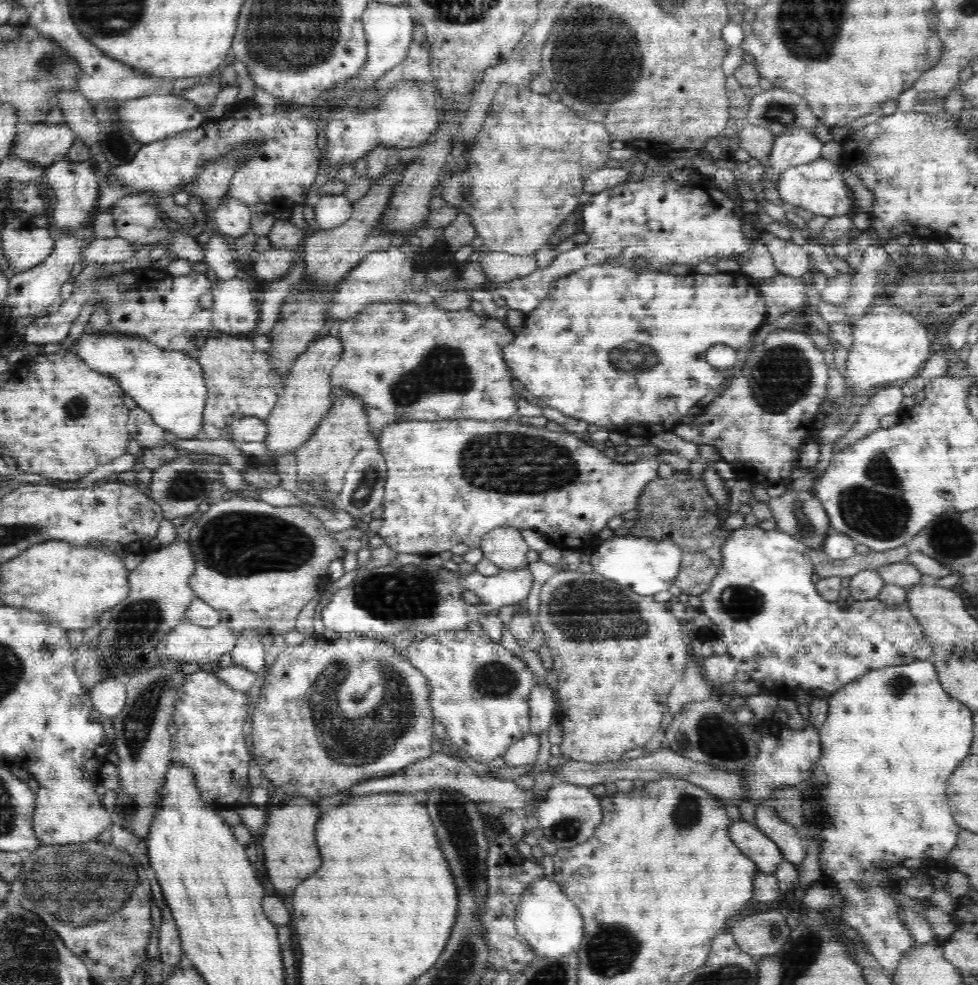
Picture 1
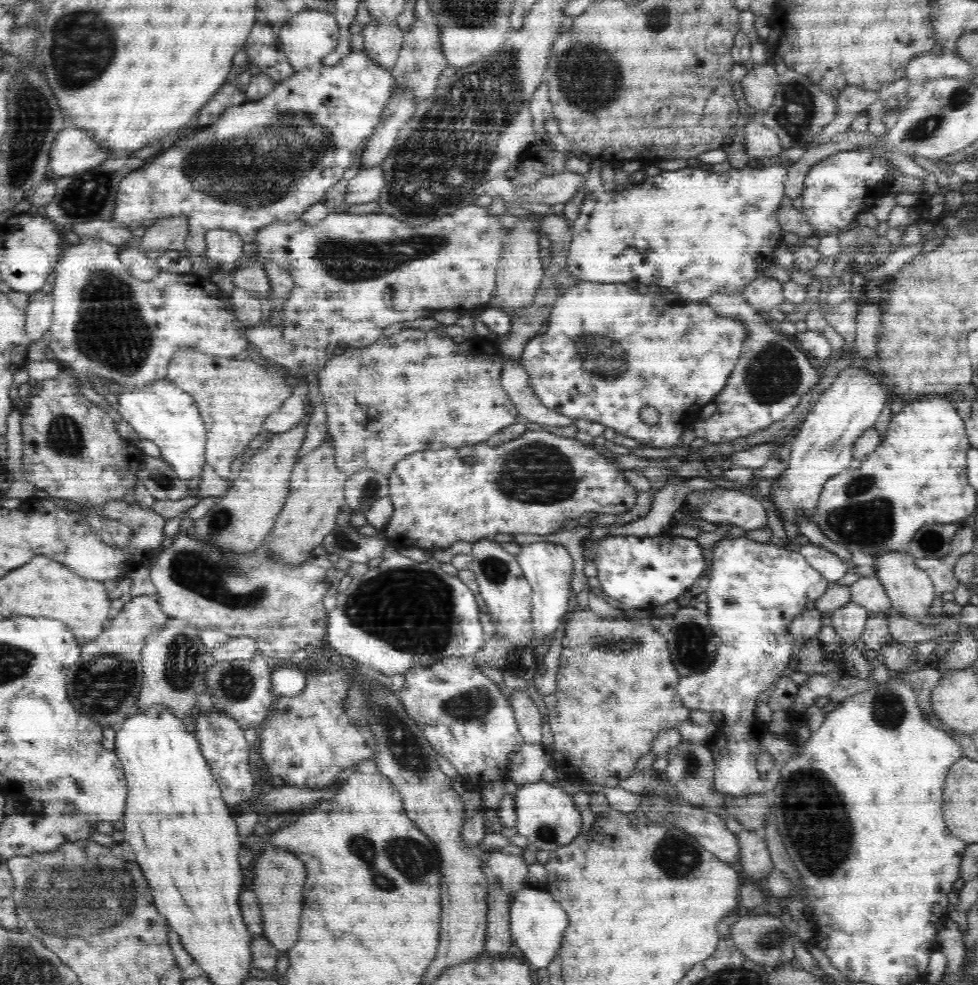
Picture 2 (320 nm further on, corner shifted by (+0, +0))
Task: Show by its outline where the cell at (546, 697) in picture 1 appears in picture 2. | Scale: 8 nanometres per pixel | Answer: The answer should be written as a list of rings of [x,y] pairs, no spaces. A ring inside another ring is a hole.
[[[535,542],[520,545],[520,552],[515,556],[523,577],[529,581],[532,587],[532,629],[535,638],[533,639],[532,649],[536,655],[538,645],[550,643],[548,636],[555,634],[556,628],[560,626],[562,618],[569,612],[572,606],[572,578],[574,578],[574,564],[572,557],[562,545],[549,542]]]

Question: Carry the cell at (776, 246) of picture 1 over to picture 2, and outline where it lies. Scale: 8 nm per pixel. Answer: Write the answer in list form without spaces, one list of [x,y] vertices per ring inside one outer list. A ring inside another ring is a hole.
[[[764,275],[758,277],[748,284],[742,293],[744,294],[744,299],[758,312],[770,313],[773,309],[785,307],[783,285],[772,277]]]

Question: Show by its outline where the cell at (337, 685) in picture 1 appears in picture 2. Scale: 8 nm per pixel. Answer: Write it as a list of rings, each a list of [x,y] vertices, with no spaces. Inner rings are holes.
[[[334,662],[330,670],[314,676],[309,672],[305,674],[307,684],[304,691],[298,696],[280,697],[273,714],[258,730],[259,752],[264,759],[264,766],[267,764],[276,784],[319,790],[336,784],[345,774],[353,771],[361,760],[374,758],[377,753],[377,742],[367,726],[352,725],[344,709],[344,699],[351,687],[352,678],[340,668],[340,664]]]

